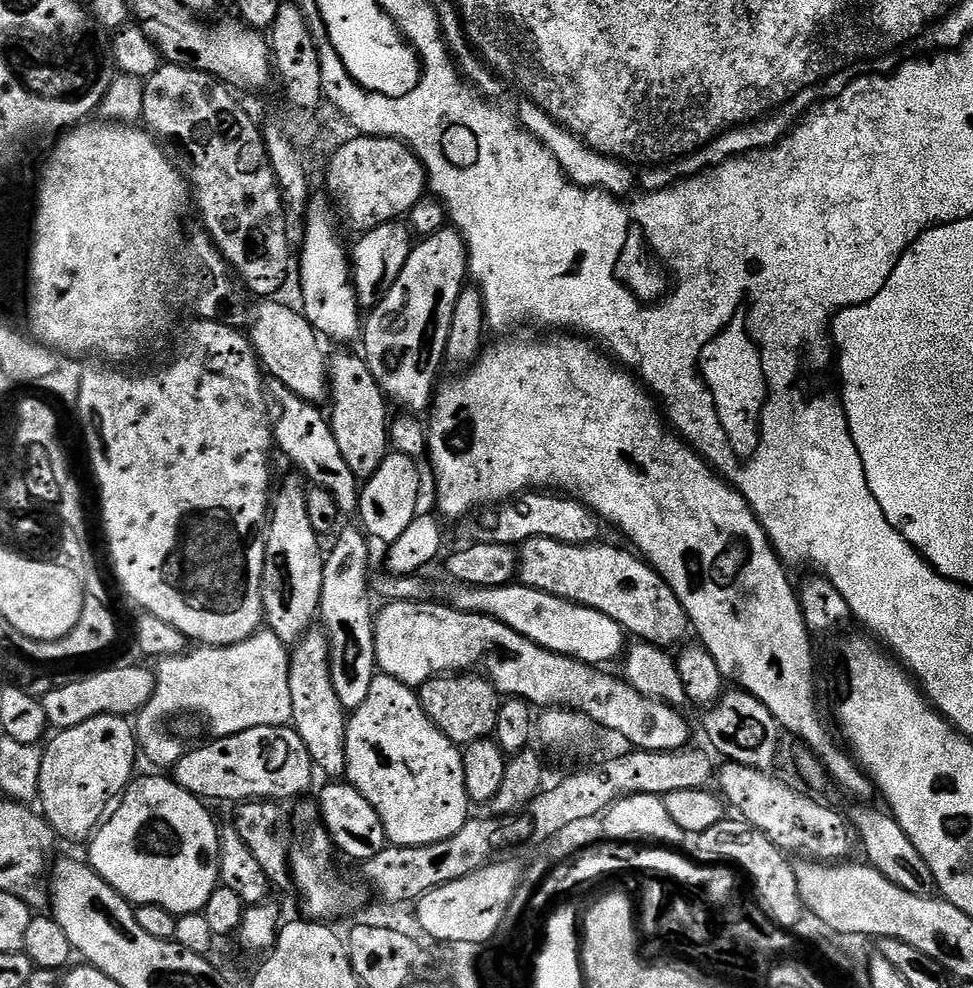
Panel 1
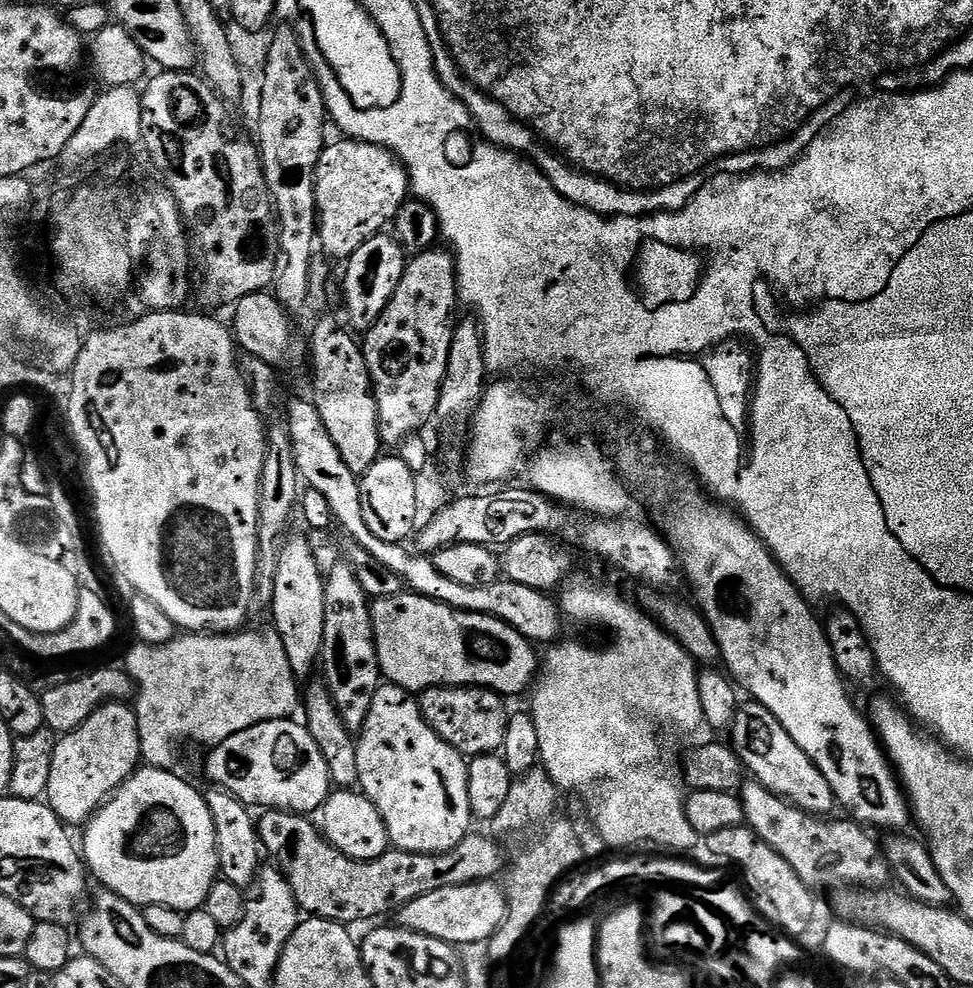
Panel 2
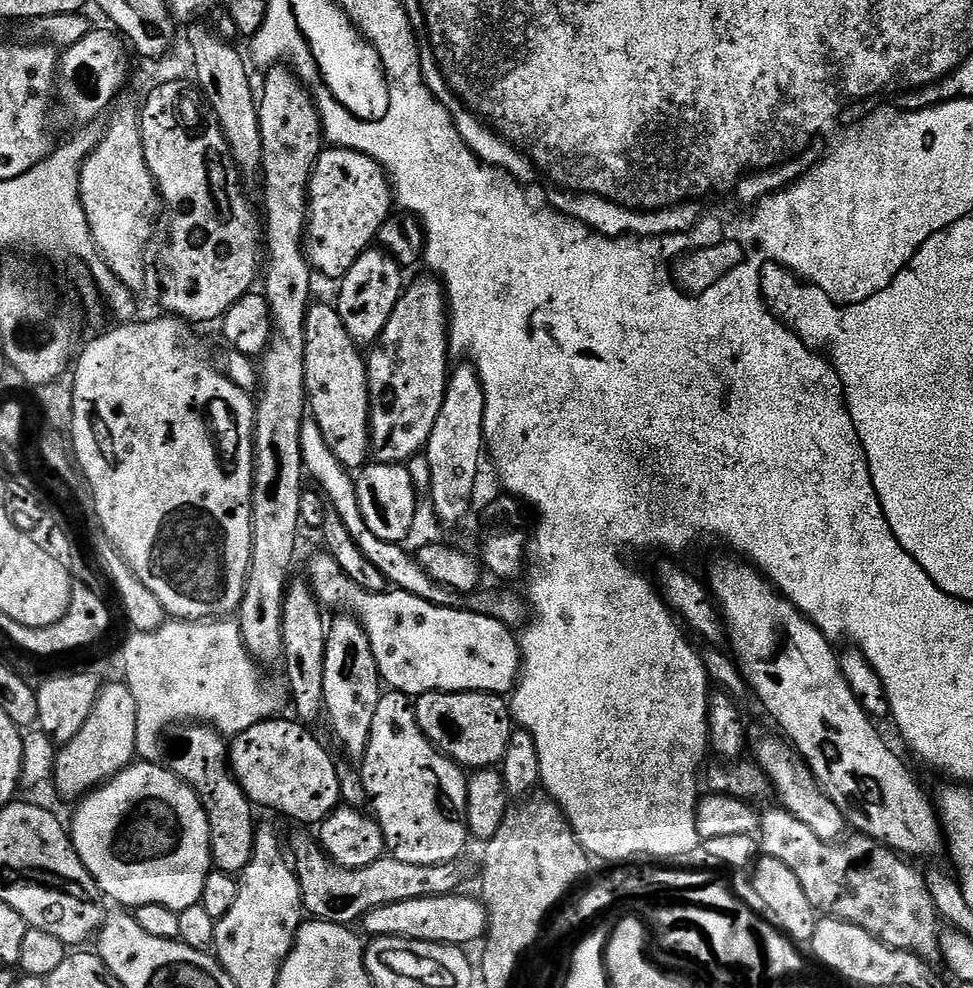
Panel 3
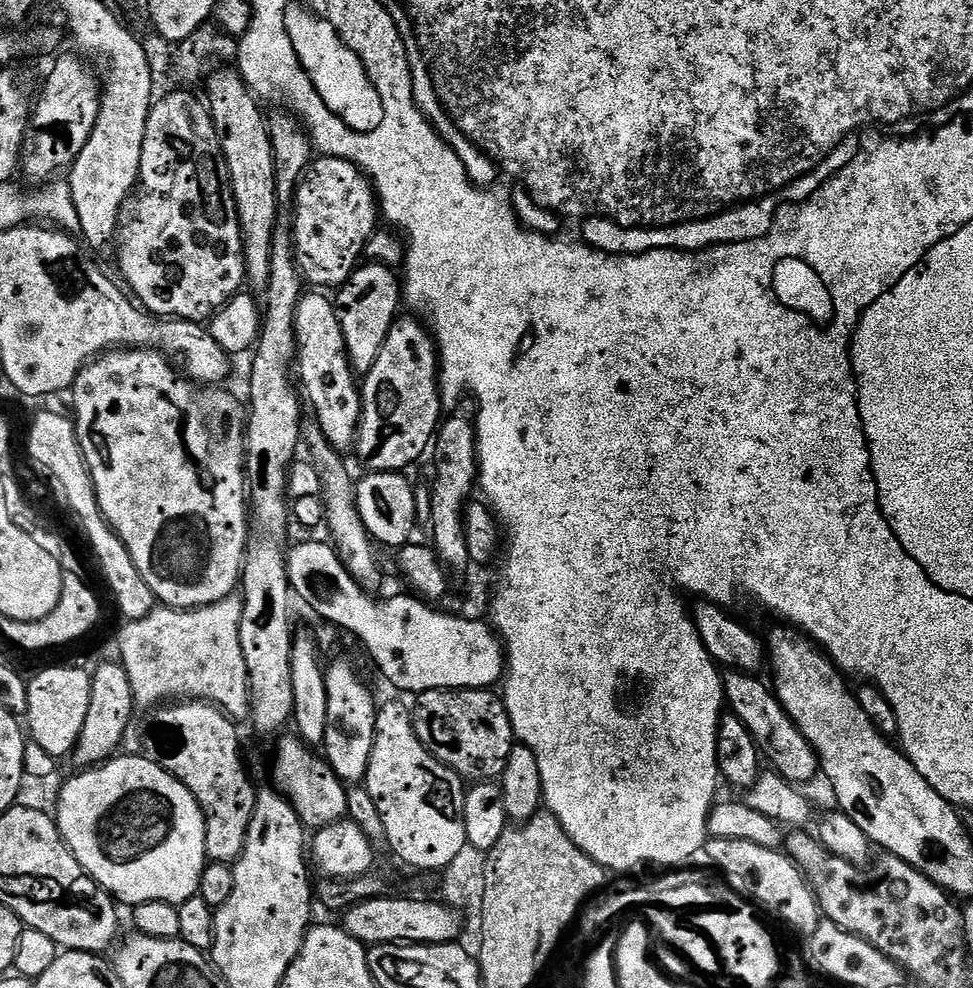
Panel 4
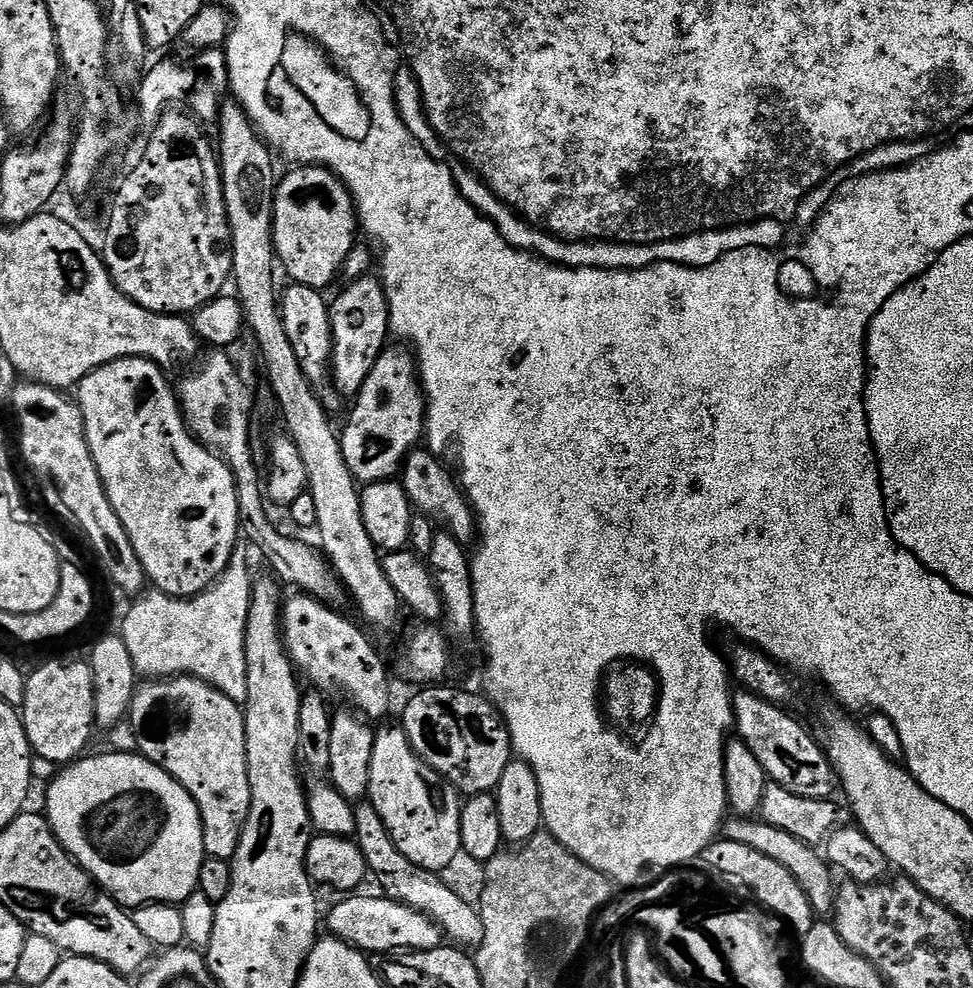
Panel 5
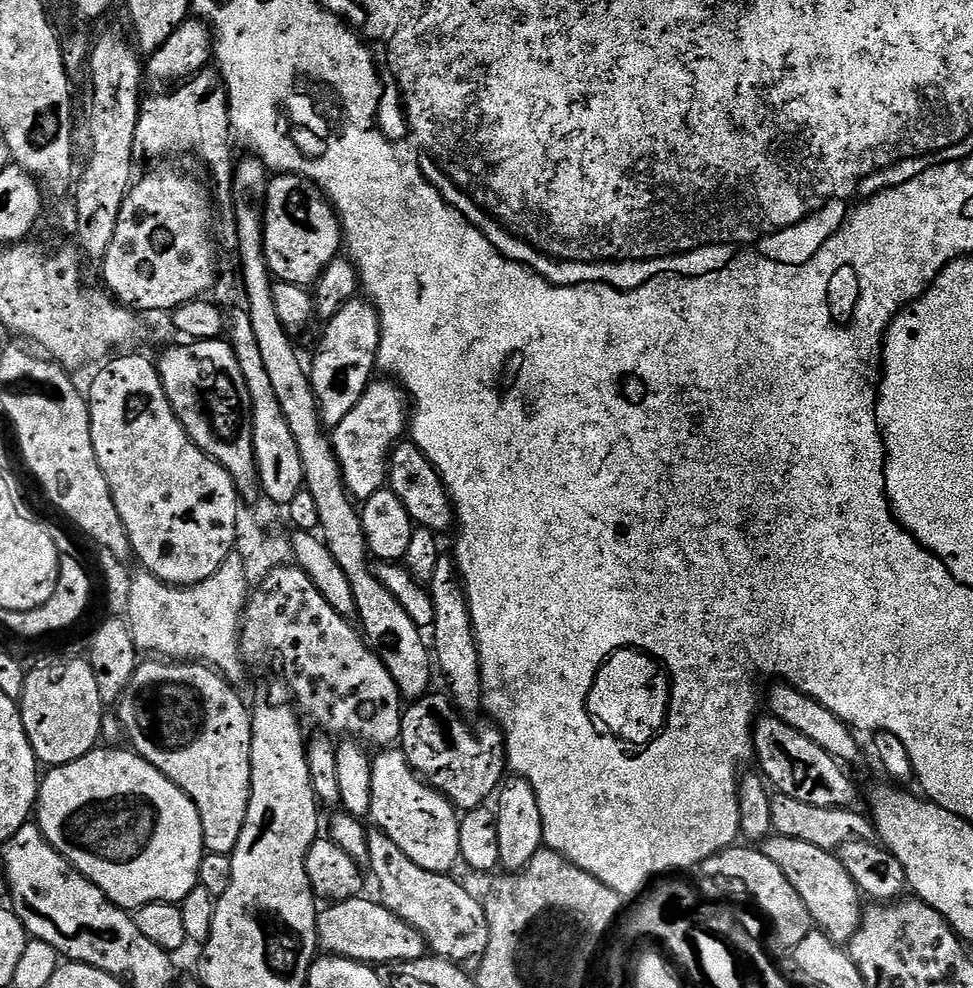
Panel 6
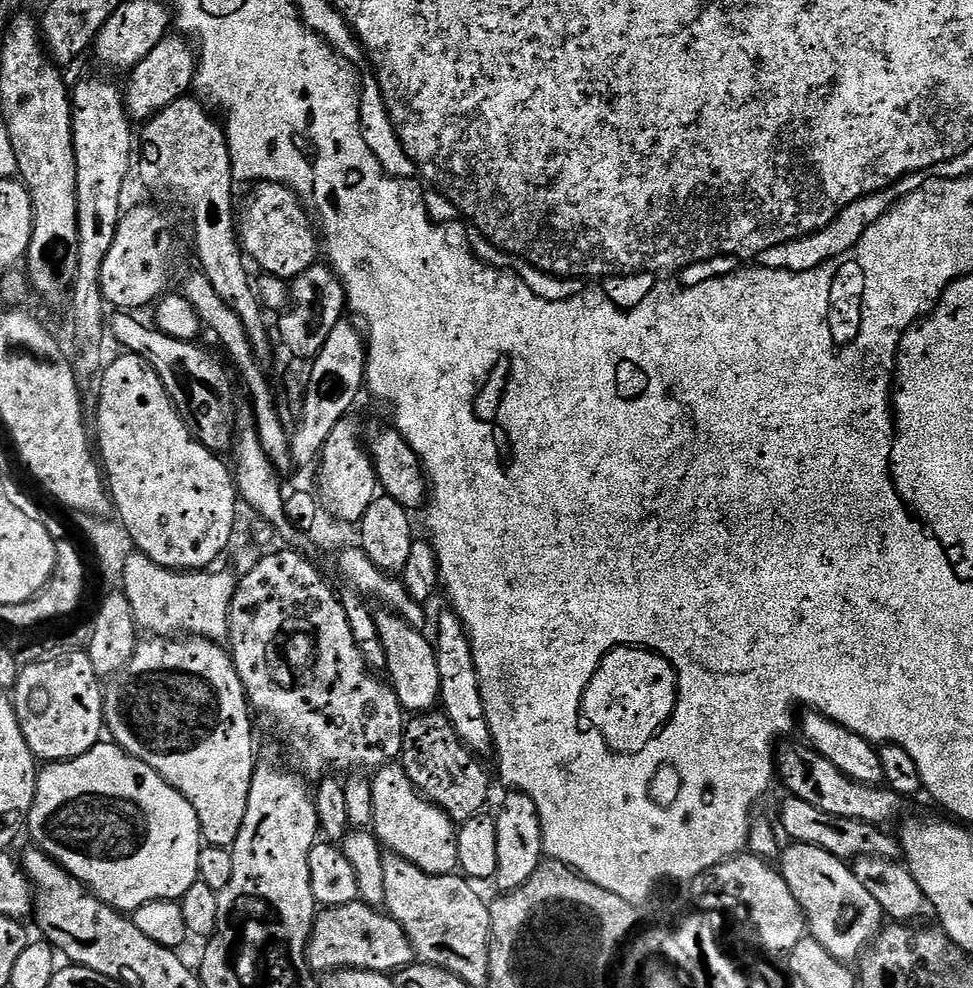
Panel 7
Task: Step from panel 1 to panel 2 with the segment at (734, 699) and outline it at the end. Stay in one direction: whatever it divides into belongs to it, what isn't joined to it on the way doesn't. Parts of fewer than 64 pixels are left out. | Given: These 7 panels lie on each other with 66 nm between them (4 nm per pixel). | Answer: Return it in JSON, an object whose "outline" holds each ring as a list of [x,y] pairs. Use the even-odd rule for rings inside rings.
{"outline":[[[755,702],[747,703],[737,707],[730,729],[730,747],[744,763],[747,775],[803,812],[809,812],[811,816],[827,817],[831,813],[828,811],[837,807],[836,795],[830,790],[830,782],[822,778],[818,766],[810,762],[802,746],[798,746],[798,742],[786,734],[782,722],[778,722],[770,710]]]}

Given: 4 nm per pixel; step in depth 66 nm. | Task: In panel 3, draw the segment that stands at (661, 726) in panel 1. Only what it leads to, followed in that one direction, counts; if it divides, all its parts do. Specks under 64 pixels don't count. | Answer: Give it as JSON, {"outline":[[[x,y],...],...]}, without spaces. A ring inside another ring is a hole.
{"outline":[[[327,550],[313,556],[306,581],[317,603],[328,610],[347,610],[360,621],[373,647],[380,679],[391,691],[415,698],[427,692],[508,694],[515,689],[522,661],[520,641],[509,625],[464,606],[444,608],[399,590],[368,592],[344,573]]]}

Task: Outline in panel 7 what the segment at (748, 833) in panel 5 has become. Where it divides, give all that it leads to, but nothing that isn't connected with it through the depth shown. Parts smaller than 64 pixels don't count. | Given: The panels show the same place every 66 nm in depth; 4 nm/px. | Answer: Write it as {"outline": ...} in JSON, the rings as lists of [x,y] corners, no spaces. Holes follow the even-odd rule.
{"outline":[[[792,842],[781,851],[778,868],[778,871],[786,878],[786,886],[790,886],[794,898],[798,898],[798,906],[802,906],[804,917],[808,919],[808,931],[814,939],[822,942],[822,946],[831,956],[838,958],[846,965],[859,961],[879,937],[885,927],[886,917],[882,906],[878,906],[878,902],[874,902],[866,886],[858,882],[851,867],[845,861],[818,846]]]}

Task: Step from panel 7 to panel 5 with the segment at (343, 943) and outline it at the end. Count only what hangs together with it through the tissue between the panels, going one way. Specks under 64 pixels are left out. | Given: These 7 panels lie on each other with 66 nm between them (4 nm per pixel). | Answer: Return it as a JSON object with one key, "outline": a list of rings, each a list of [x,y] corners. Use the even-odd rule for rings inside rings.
{"outline":[[[380,894],[377,896],[360,895],[345,895],[329,912],[326,912],[327,931],[337,940],[346,942],[365,954],[373,954],[372,952],[391,954],[405,950],[425,952],[441,947],[441,930],[426,914],[400,904],[397,900],[389,900]]]}

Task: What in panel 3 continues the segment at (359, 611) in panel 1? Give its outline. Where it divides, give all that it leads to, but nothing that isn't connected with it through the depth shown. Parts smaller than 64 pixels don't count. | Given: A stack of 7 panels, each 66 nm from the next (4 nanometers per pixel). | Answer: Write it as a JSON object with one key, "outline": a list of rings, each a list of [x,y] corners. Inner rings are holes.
{"outline":[[[340,614],[329,623],[326,662],[323,664],[323,700],[326,720],[341,748],[352,760],[363,759],[370,729],[384,690],[373,647],[364,627],[354,616]]]}

